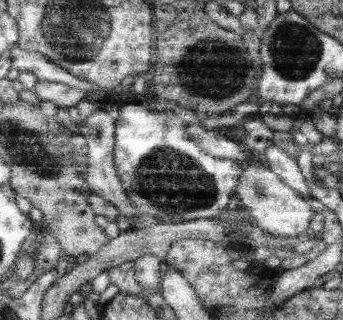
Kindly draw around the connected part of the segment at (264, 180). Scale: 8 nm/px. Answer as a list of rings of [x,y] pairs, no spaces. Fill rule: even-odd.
[[[253,159],[245,169],[242,169],[236,194],[240,204],[249,212],[245,218],[251,218],[261,230],[273,236],[295,239],[309,228],[315,213],[306,197],[289,188],[289,185],[285,184],[269,167],[266,168]]]

